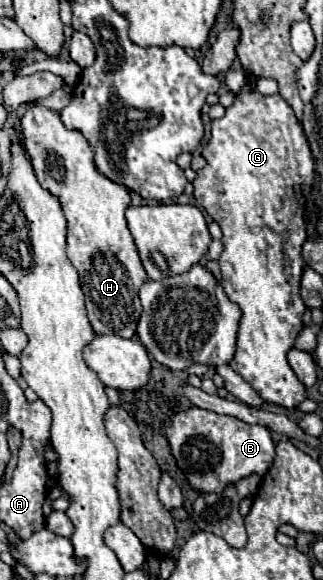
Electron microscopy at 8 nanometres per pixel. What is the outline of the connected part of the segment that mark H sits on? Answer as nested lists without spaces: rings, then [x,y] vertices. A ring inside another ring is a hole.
[[[31,106],[21,120],[21,134],[41,186],[59,198],[69,222],[67,256],[79,272],[93,330],[97,334],[133,338],[141,314],[137,292],[149,278],[125,222],[125,210],[131,204],[129,190],[97,172],[87,140],[81,132],[67,130],[57,112]],[[49,156],[57,156],[59,160],[49,162]]]

